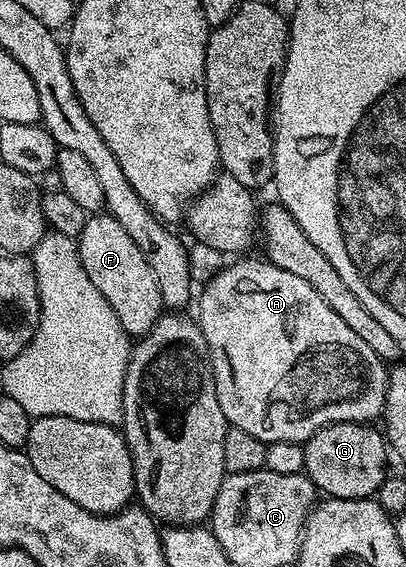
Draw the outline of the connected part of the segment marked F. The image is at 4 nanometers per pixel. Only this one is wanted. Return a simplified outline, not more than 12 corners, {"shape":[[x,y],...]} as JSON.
{"shape":[[113,216],[78,237],[90,282],[129,337],[165,307],[150,262]]}

